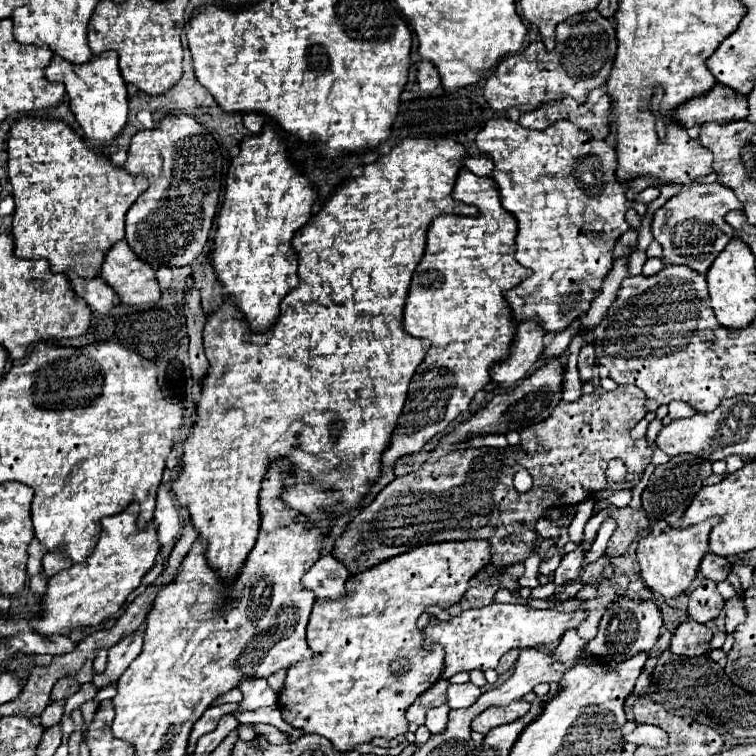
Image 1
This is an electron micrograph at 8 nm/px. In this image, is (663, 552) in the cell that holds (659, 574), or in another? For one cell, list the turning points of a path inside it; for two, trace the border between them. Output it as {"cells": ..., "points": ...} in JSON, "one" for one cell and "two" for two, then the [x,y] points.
{"cells":"one","points":[[661,564]]}

